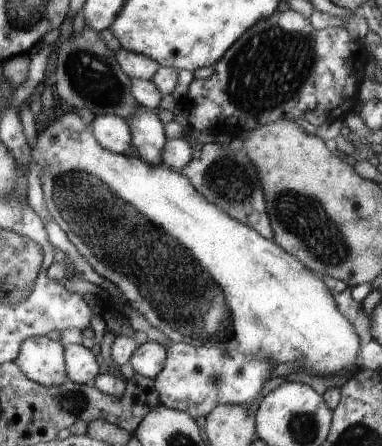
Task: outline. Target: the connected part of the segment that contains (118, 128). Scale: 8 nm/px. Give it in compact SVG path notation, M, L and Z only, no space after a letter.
M116 114L95 115L91 123L95 138L103 147L114 153L124 153L132 144L127 121Z

